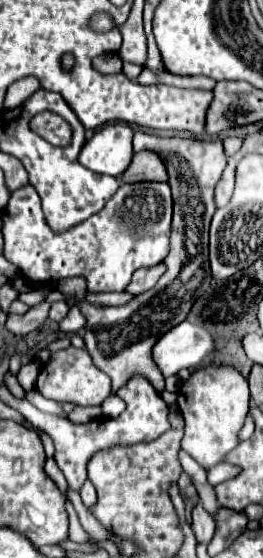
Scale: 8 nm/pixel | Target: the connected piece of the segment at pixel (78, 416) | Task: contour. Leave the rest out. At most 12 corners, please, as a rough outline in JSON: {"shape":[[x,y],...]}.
{"shape":[[76,407],[68,419],[72,423],[88,423],[102,415],[102,407]]}

